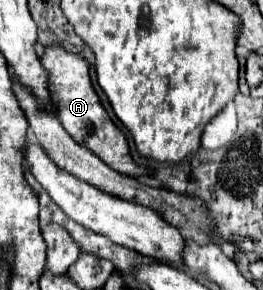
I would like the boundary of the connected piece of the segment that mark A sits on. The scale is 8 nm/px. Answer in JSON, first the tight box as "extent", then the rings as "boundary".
{"extent":[41,46,145,178],"boundary":[[[49,46],[45,48],[45,54],[41,58],[41,64],[49,72],[49,86],[51,86],[51,96],[57,106],[57,118],[63,124],[63,128],[71,134],[75,142],[81,146],[87,146],[89,150],[95,152],[109,168],[117,170],[119,174],[139,178],[145,174],[145,170],[131,158],[129,154],[129,144],[125,134],[113,124],[109,114],[99,102],[99,96],[93,90],[91,78],[89,78],[89,64],[85,62],[83,56],[67,52],[63,48]]]}

